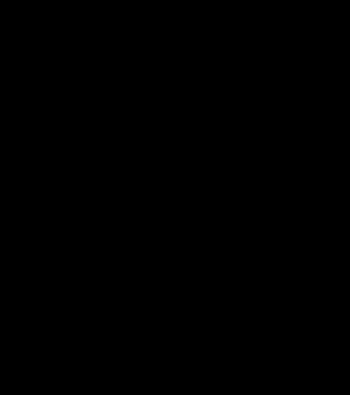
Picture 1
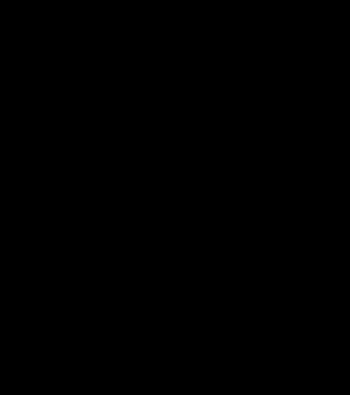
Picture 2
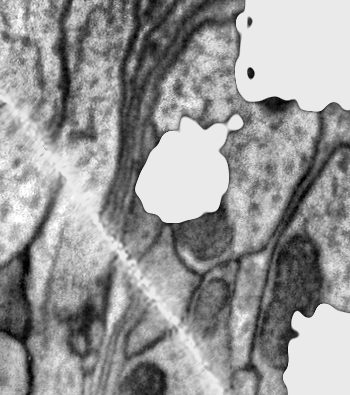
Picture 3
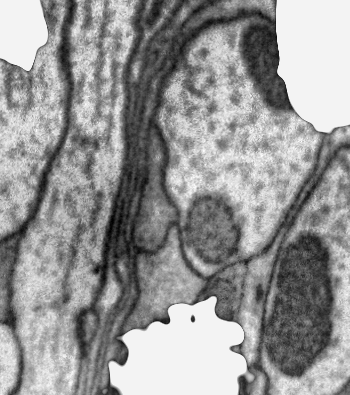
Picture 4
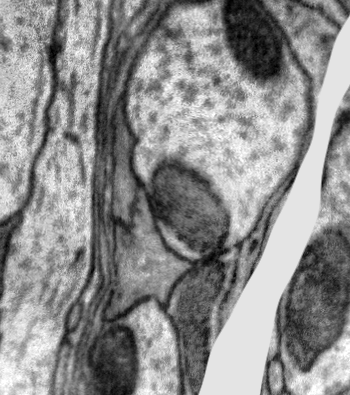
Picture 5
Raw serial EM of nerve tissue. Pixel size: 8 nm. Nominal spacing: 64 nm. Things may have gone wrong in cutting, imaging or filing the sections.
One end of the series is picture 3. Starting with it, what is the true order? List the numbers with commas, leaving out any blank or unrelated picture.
3, 4, 5

